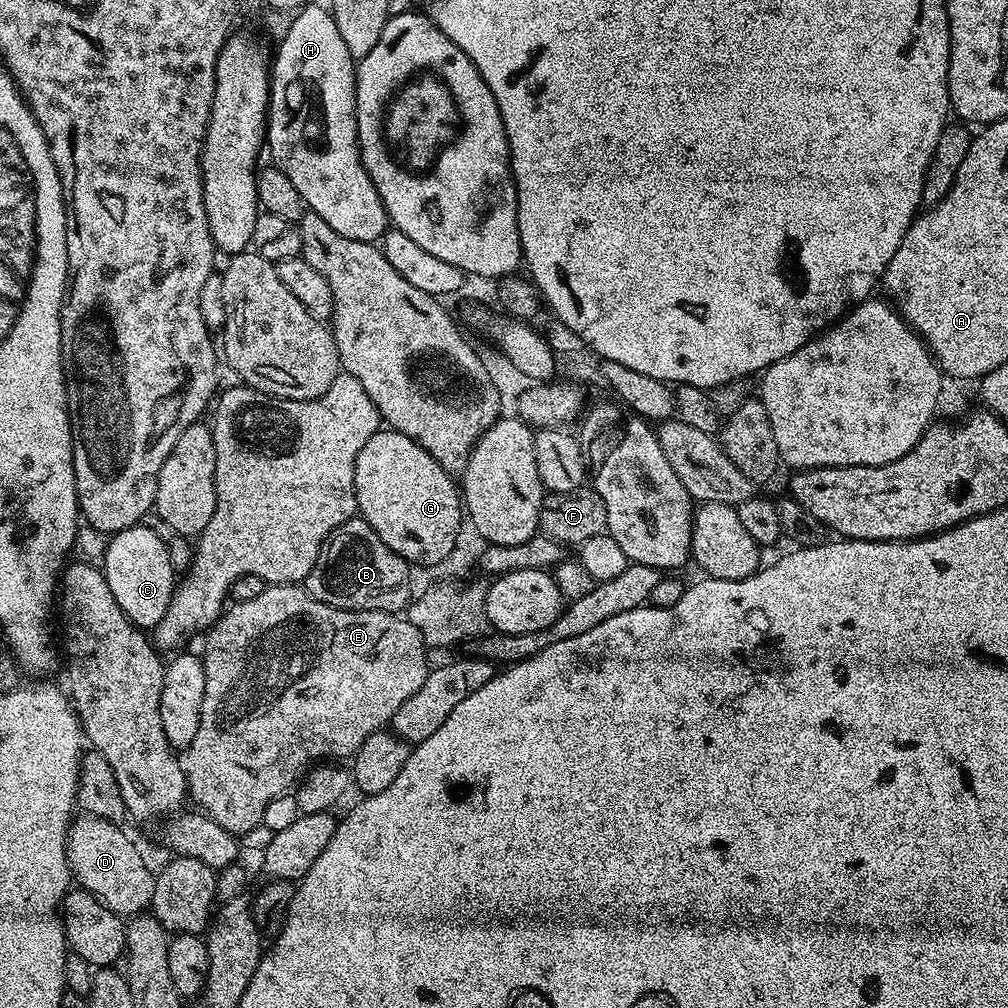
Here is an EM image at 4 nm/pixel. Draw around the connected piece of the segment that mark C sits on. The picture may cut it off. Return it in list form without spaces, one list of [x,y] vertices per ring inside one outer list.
[[[139,523],[111,533],[102,571],[129,622],[141,630],[154,630],[170,606],[178,583],[178,572],[171,566],[165,537],[160,537],[152,528],[144,527],[143,523]]]

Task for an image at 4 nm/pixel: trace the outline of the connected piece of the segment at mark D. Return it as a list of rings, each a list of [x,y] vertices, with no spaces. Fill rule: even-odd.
[[[77,815],[68,827],[68,867],[71,868],[75,883],[79,887],[93,892],[117,916],[131,918],[143,913],[151,905],[156,877],[153,869],[148,869],[148,864],[144,861],[143,854],[136,849],[135,842],[122,829],[120,824],[112,824],[97,816]]]

